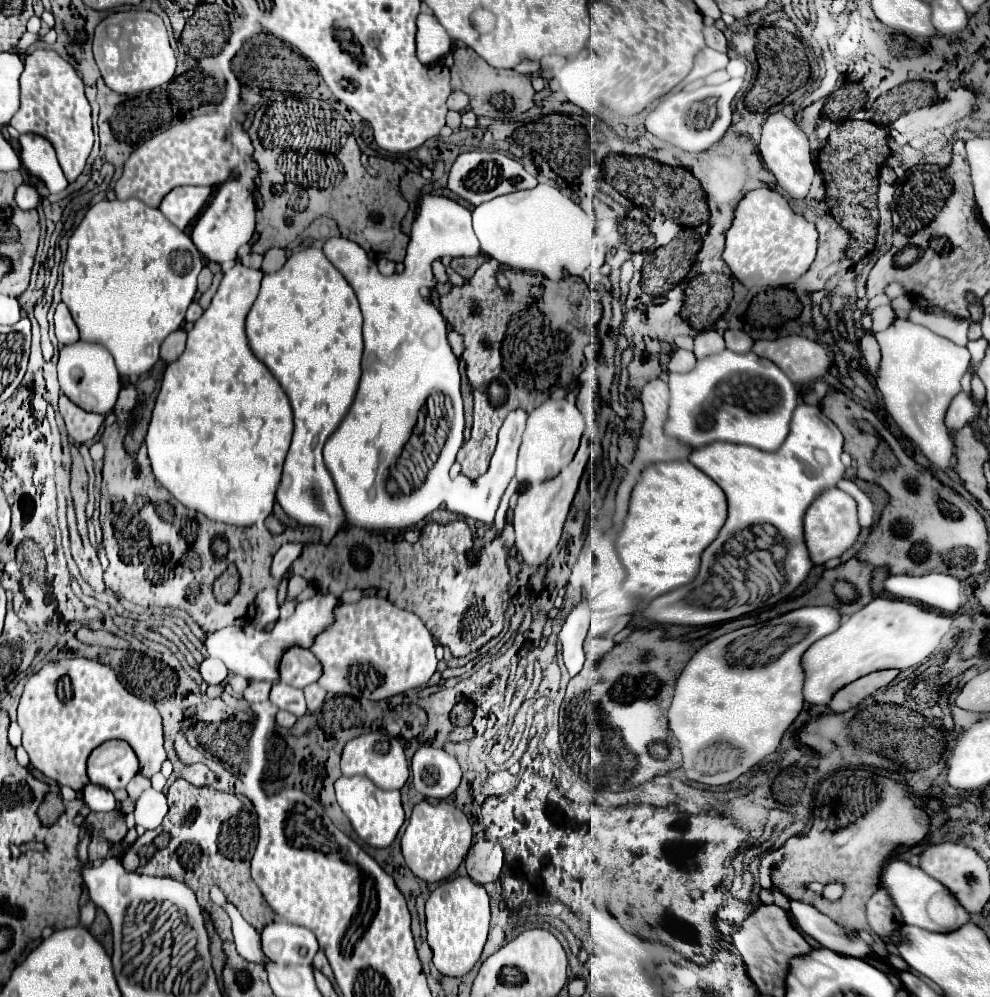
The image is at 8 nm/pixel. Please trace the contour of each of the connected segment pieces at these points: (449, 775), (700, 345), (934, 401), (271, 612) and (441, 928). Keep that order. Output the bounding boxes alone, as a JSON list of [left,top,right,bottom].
[[410,746,462,798],[694,330,724,358],[876,320,971,470],[258,588,278,626],[426,878,490,976]]

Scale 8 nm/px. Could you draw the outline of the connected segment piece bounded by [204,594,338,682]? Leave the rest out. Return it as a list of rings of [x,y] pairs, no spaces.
[[[316,594],[310,600],[304,600],[296,606],[294,616],[288,620],[278,620],[276,626],[266,632],[266,630],[256,630],[252,624],[245,626],[226,626],[214,634],[206,634],[204,646],[208,650],[210,658],[222,660],[226,668],[232,674],[240,674],[248,680],[266,680],[266,682],[276,682],[278,680],[278,664],[282,654],[292,646],[302,646],[310,648],[314,642],[314,636],[320,634],[334,618],[332,610],[338,604],[338,598],[334,594]]]

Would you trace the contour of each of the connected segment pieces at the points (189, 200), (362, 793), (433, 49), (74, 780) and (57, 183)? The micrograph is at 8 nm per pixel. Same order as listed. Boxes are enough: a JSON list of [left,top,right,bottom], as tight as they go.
[[158,186,210,230],[336,776,404,848],[416,14,452,64],[18,658,166,792],[20,134,68,194]]

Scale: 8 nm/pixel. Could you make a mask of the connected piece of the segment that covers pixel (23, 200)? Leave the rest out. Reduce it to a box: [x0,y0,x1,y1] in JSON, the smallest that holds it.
[16,182,42,210]

